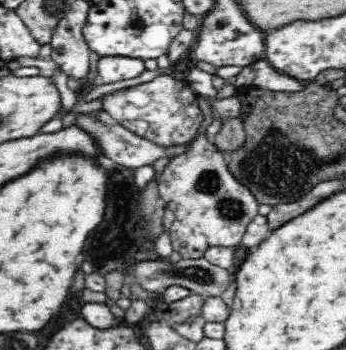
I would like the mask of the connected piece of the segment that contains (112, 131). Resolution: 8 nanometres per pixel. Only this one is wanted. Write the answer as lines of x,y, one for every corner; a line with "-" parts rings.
80,114
78,119
72,124
78,127
82,127
82,129
88,131
88,133
92,134
94,138
96,138
96,144
100,146
102,152
104,152
104,156
110,158
112,161
125,166
126,168
140,168
142,166
152,165
153,162
156,162
158,158
171,158
173,159
175,156
180,154
184,154
184,152
188,152
191,145
188,143
175,144
164,147
162,145
158,145
144,137
142,135
138,135
130,129
124,128
122,125
112,125
106,124
106,122
102,122
100,118
95,118
92,114

